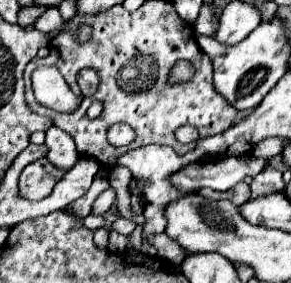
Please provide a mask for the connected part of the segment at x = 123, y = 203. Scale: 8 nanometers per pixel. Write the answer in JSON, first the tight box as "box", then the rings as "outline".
{"box":[109,167,145,225],"outline":[[[113,167],[109,171],[109,183],[117,193],[117,209],[121,217],[131,219],[135,225],[145,225],[145,215],[143,213],[135,215],[129,207],[129,181],[131,181],[131,175],[127,167]]]}

